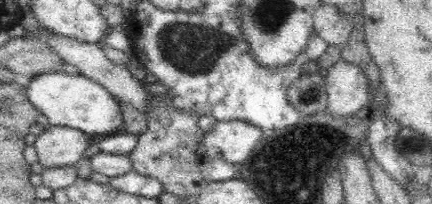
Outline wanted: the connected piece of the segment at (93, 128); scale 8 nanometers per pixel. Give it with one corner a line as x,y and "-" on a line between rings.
45,72
25,81
25,94
31,105
48,118
49,125
81,130
93,134
113,135
123,124
119,101
98,82
81,74

